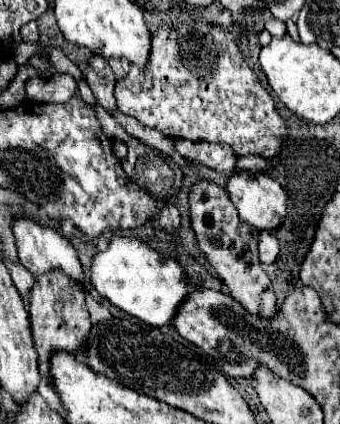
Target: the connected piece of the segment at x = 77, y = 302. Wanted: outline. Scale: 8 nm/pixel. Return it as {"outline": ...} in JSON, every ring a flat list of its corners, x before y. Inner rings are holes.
{"outline":[[52,270,48,274,42,274,36,278,36,284,30,292,30,324,32,324,32,338,38,352,38,364,40,374,48,378,50,382,50,358,56,350,78,354,80,346,84,346,84,338,90,334,90,314,84,304,84,292,78,288,76,282,72,282,68,276,64,276,60,270]]}

